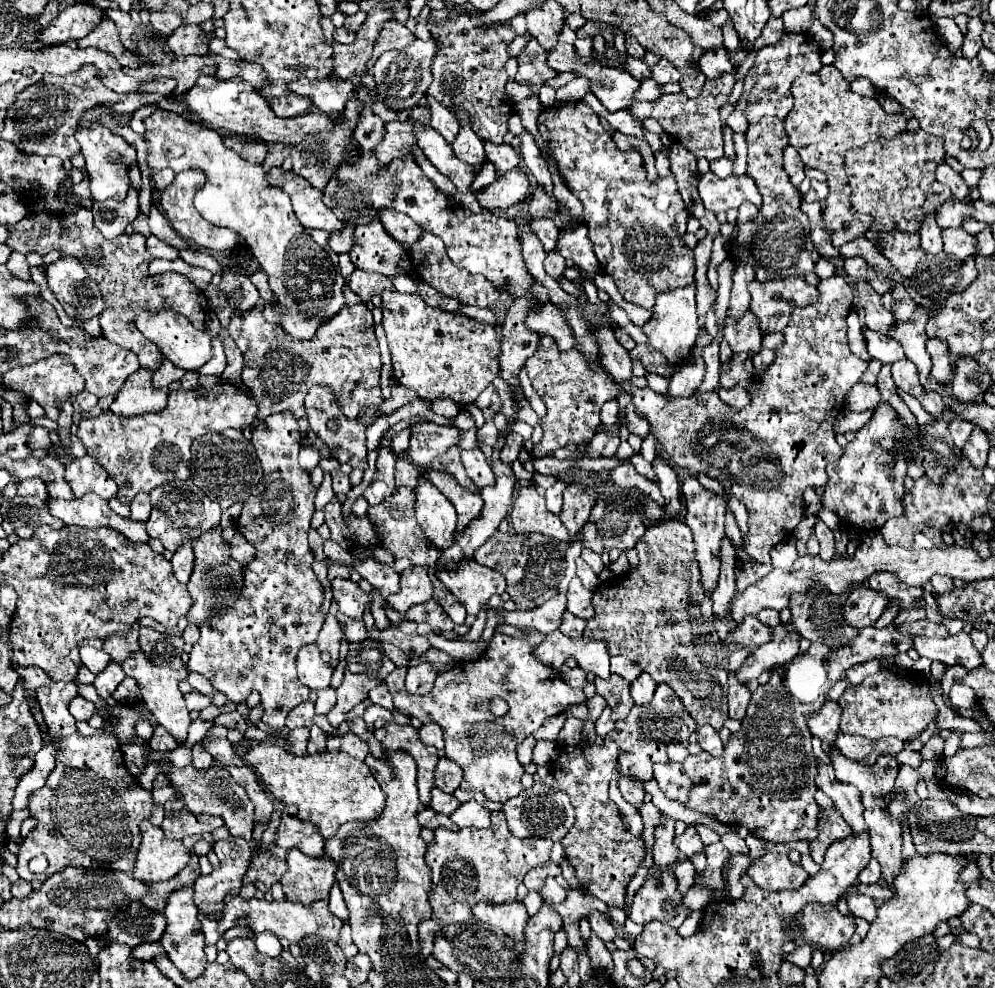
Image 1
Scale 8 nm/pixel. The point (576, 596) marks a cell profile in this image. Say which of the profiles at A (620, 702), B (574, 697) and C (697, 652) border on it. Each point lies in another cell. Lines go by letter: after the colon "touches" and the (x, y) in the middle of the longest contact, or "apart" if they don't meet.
A: apart
B: apart
C: touches (592, 606)

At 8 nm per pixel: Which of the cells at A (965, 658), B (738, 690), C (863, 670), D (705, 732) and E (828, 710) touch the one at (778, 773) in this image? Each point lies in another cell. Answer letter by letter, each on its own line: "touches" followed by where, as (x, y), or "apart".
A: touches (926, 636)
B: touches (746, 707)
C: touches (857, 663)
D: touches (712, 754)
E: touches (810, 716)

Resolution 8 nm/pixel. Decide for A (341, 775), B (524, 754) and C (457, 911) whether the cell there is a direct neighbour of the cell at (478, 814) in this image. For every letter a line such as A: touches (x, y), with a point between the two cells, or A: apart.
A: apart
B: apart
C: touches (476, 827)

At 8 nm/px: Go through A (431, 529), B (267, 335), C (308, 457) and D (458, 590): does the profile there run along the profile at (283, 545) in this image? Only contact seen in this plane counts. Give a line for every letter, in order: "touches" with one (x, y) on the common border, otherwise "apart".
A: apart
B: touches (282, 411)
C: touches (298, 462)
D: apart

